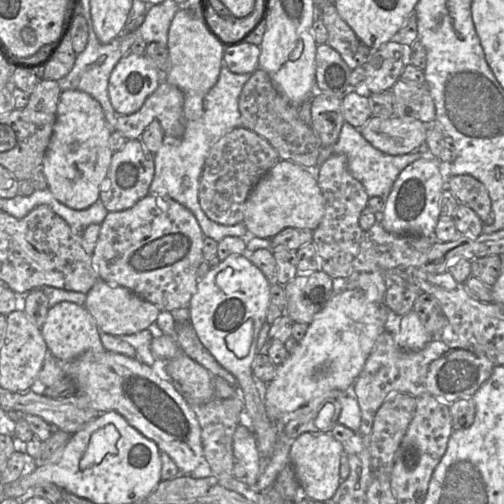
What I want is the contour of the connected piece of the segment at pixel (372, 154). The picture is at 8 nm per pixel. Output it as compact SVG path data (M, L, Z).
M344 122L337 141L331 146L322 147L318 156L318 166L333 154L344 154L348 160L348 169L351 175L365 188L369 197L379 196L384 201L387 199L393 183L400 172L412 162L423 157L421 153L408 153L403 155L389 155L373 147L359 132L347 122Z

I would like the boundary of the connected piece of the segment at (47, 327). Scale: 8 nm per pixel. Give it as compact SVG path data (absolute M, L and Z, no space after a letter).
M68 301L57 303L49 309L41 333L50 353L62 361L73 360L86 351L105 351L100 339L100 329L84 305Z

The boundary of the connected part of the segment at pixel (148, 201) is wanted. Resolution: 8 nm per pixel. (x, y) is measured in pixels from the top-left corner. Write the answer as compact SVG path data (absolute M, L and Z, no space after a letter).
M148 194L147 196L141 198L131 208L121 211L108 211L103 222L100 224L99 237L95 249L91 254L92 262L96 269L98 279L101 279L111 285L117 285L127 288L128 290L141 296L145 300L155 304L161 311L173 311L179 308L187 308L189 307L189 303L192 296L195 294L197 290L198 267L204 260L203 258L204 237L205 236L203 235L203 232L196 217L189 209L187 209L185 206L183 206L182 204L178 203L177 201L173 200L168 196L151 196Z

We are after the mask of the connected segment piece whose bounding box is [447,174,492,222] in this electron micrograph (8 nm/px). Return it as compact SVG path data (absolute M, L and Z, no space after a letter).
M467 174L450 175L447 187L455 198L470 207L482 220L492 215L492 203L486 187L473 176Z

